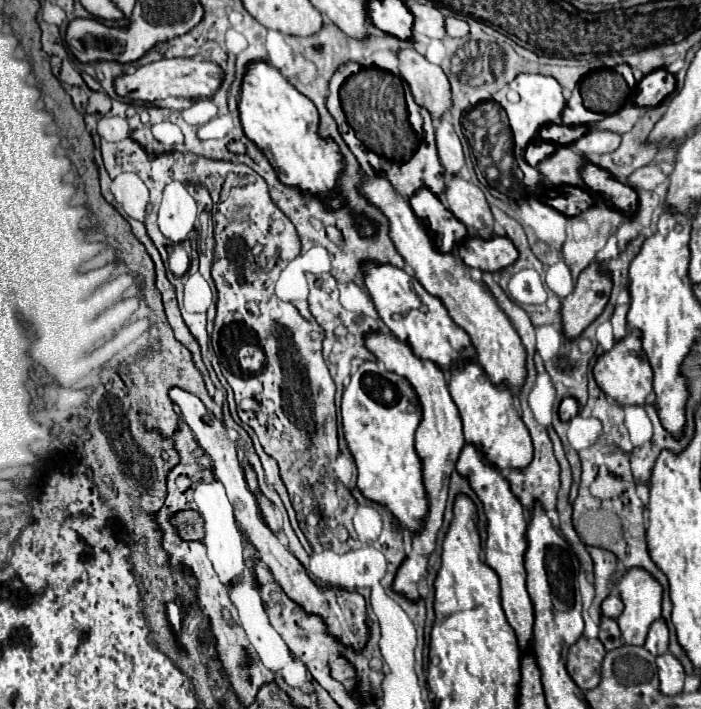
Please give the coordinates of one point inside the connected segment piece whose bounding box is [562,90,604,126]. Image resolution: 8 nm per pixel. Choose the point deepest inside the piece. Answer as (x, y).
(574, 113)

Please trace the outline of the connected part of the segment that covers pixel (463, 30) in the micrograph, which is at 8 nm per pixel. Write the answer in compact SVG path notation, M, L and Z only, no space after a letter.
M448 16L444 20L444 26L446 26L446 34L452 36L452 38L462 38L462 36L468 36L468 24L460 18L452 18Z

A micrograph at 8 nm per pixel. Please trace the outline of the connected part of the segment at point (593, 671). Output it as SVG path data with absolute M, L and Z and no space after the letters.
M580 638L568 650L568 674L572 680L586 692L598 686L600 682L600 664L606 650L600 640Z

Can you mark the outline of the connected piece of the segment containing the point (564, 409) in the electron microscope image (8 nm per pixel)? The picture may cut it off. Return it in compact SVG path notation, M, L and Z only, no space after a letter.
M564 398L560 408L558 408L558 416L562 422L568 422L570 418L574 418L578 414L578 410L580 408L578 408L578 402L574 398Z

